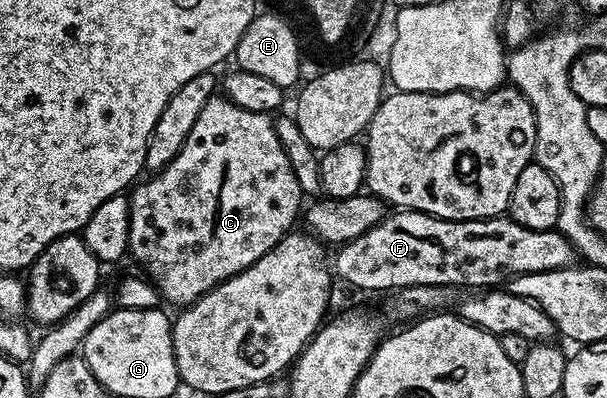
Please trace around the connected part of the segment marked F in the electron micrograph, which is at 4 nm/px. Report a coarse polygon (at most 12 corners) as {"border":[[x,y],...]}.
{"border":[[394,210],[336,248],[365,291],[493,289],[575,263],[560,231]]}

